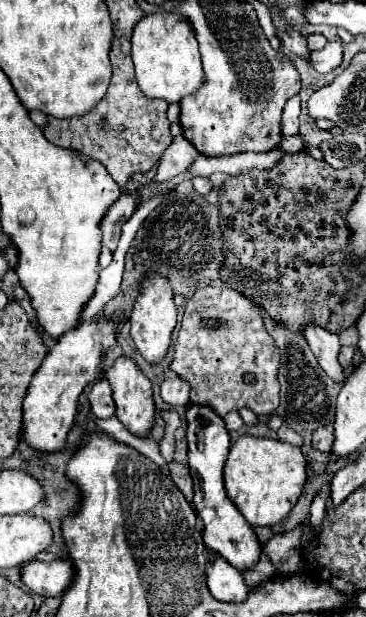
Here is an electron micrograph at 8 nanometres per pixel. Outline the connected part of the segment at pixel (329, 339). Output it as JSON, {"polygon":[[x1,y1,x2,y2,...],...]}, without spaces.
{"polygon":[[306,325,302,333,304,333,304,337,306,337,306,341,308,341,310,349,312,349,312,353,320,361,320,367,334,381,344,379,342,369,340,369,340,363,338,363,338,353,340,353,338,335,336,333,328,333,320,325]]}

